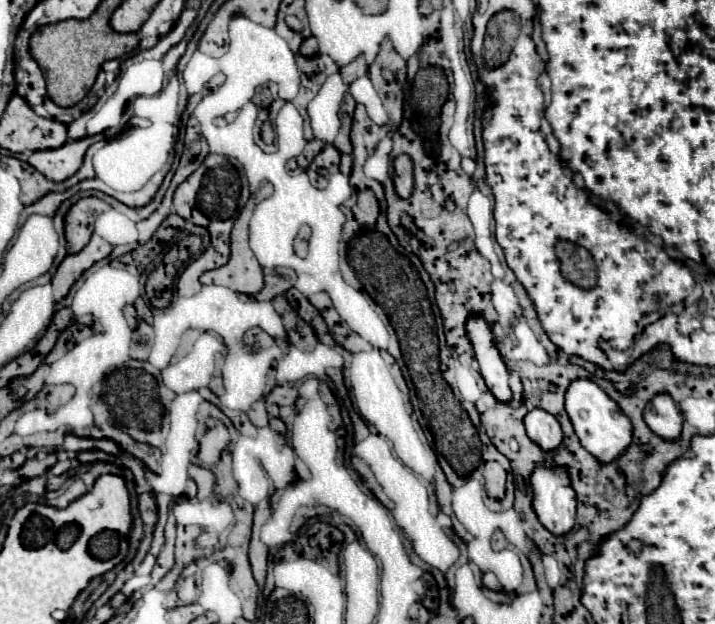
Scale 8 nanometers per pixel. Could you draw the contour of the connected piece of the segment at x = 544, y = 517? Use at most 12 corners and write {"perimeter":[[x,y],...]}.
{"perimeter":[[537,465],[533,511],[553,535],[575,525],[567,467]]}

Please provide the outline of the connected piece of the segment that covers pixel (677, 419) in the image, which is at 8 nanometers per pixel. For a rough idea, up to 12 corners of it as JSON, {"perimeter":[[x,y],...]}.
{"perimeter":[[669,393],[643,411],[663,439],[679,439],[683,415]]}

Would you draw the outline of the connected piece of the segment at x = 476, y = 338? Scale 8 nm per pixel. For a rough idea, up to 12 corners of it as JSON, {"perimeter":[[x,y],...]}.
{"perimeter":[[481,313],[465,329],[487,387],[511,401],[505,367],[491,325]]}

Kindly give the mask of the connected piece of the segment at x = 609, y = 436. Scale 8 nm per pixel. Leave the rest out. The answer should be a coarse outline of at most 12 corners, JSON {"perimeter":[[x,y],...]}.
{"perimeter":[[591,379],[571,381],[565,411],[599,461],[631,443],[631,421]]}

